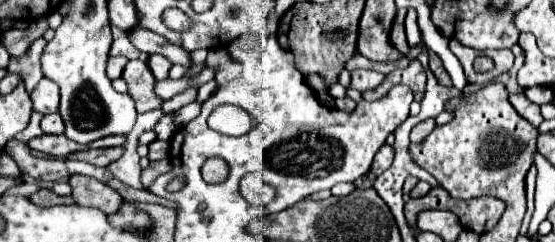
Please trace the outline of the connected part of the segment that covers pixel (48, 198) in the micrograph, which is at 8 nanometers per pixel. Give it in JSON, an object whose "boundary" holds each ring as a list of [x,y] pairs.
{"boundary":[[[40,189],[36,191],[34,195],[30,195],[30,201],[34,205],[40,205],[40,207],[52,207],[52,205],[70,205],[74,203],[72,197],[60,197],[56,193],[52,193],[50,189]]]}

